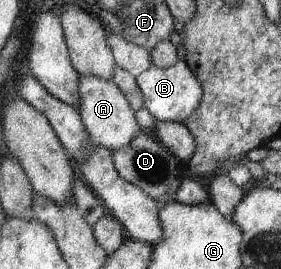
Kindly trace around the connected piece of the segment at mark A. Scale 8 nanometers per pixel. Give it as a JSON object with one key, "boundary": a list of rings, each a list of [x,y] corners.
{"boundary":[[[80,73],[78,79],[79,101],[77,111],[85,126],[89,138],[96,145],[107,148],[110,152],[123,149],[138,133],[142,132],[136,120],[135,112],[129,105],[122,91],[110,80],[104,80],[94,75]]]}

